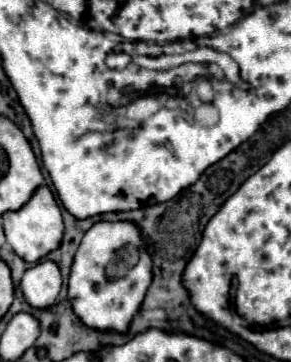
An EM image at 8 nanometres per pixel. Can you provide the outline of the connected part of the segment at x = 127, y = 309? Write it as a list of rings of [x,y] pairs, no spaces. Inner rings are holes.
[[[99,221],[85,235],[75,253],[75,261],[69,277],[69,301],[73,311],[87,323],[87,327],[99,327],[99,331],[119,331],[125,333],[133,315],[139,311],[139,305],[145,299],[147,287],[151,285],[151,255],[143,241],[141,229],[133,221]],[[125,245],[133,245],[139,249],[139,263],[121,279],[109,279],[105,275],[105,267],[111,261],[113,253]]]

